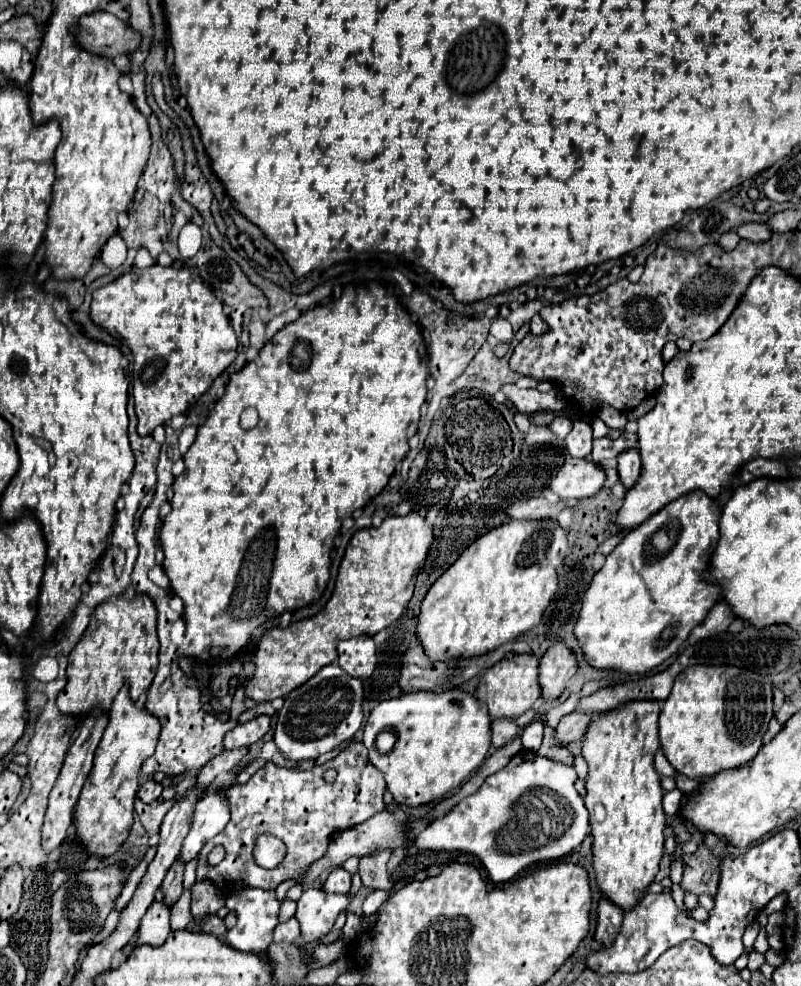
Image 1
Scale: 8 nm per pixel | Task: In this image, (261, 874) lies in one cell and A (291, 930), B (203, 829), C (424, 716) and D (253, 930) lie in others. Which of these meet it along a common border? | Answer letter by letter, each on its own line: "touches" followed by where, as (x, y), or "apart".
A: apart
B: touches (225, 825)
C: touches (373, 763)
D: touches (251, 886)

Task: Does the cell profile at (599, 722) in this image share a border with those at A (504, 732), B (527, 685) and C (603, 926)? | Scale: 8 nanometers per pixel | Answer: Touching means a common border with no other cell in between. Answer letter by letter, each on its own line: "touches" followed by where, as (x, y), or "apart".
A: apart
B: apart
C: touches (614, 903)

